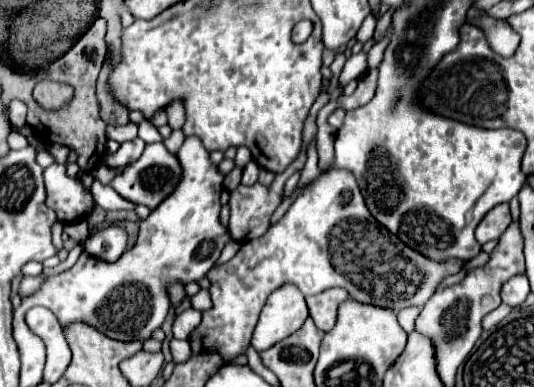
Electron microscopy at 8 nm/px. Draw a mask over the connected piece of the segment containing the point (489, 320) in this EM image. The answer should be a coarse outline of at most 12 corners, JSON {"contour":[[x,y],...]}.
{"contour":[[499,305],[483,317],[483,329],[498,326],[509,315],[511,307]]}

